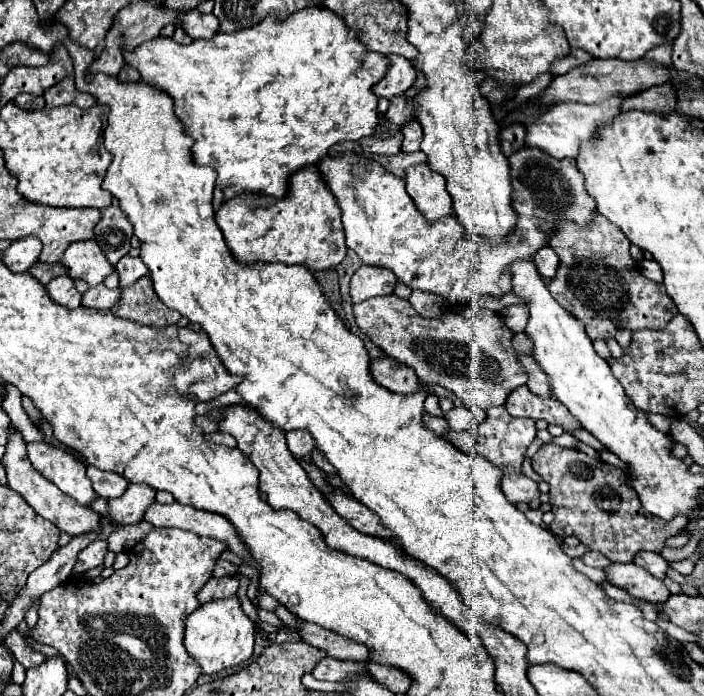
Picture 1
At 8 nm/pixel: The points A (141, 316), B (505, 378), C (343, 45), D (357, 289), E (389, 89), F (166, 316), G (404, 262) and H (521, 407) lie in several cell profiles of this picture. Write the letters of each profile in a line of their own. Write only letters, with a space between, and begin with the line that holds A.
A F
B
C
D
E
G
H

